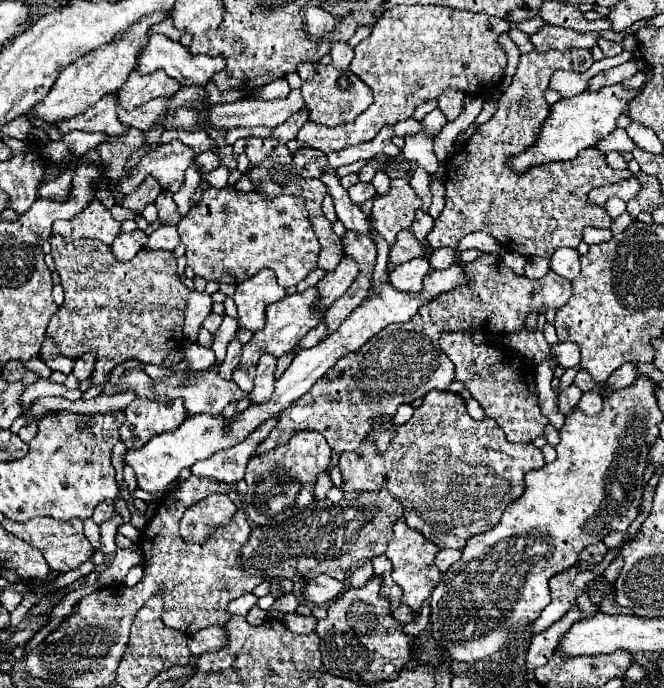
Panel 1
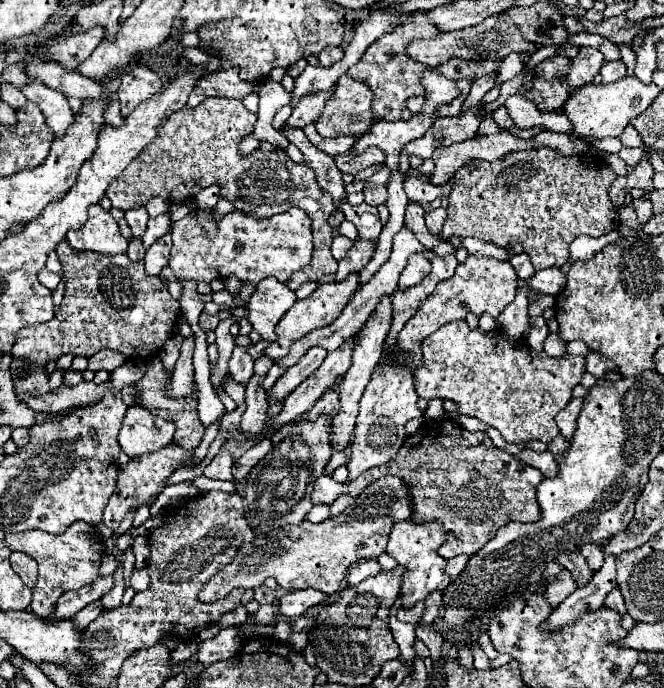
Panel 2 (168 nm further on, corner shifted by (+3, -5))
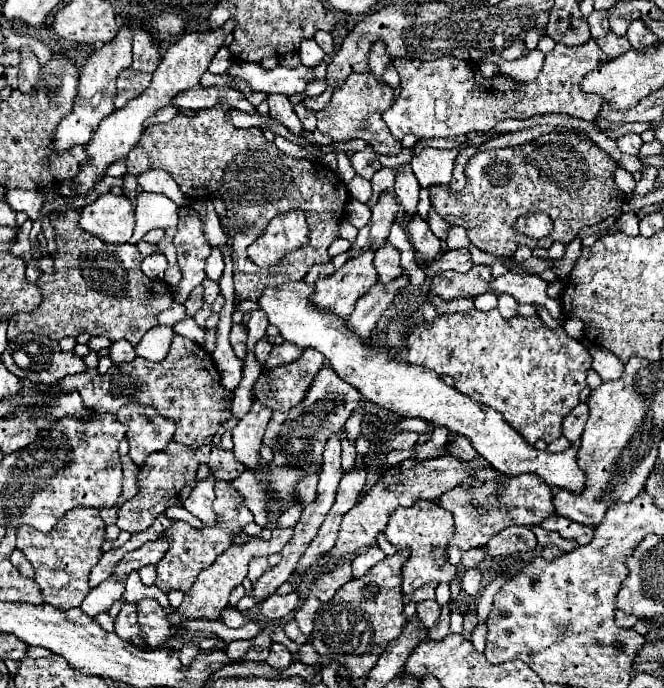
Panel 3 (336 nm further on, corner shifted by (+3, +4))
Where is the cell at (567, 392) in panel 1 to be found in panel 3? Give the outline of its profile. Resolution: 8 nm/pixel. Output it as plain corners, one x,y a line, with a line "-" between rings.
578,403
578,407
564,419
562,431
564,431
564,437
566,437
570,443
580,441
580,437
582,437
582,433
584,433
586,419
588,419
588,405
586,405
586,403

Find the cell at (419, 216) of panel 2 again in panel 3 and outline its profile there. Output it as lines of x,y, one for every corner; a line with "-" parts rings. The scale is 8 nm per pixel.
410,163
398,165
396,167
396,185
394,185
396,197
400,201
400,205
406,209
408,215
416,215
416,205
418,205
418,191
420,185
412,173

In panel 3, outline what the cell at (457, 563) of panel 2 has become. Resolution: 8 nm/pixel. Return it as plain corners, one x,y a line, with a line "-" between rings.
470,549
470,551
464,551
462,567
464,567
464,569
472,569
472,567
476,567
478,563
482,563
484,559
486,559
486,551
484,551
484,549

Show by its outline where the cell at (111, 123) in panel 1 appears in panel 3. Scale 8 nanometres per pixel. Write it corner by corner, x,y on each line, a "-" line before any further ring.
20,47
20,53
24,53
20,61
20,73
18,73
18,87
22,93
30,93
30,87
38,83
38,73
40,73
40,63
36,55
32,53
30,47

